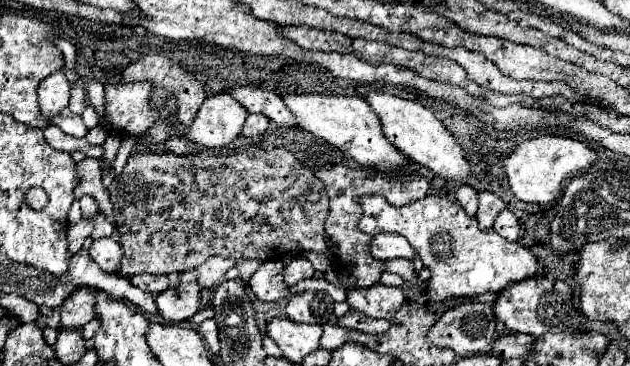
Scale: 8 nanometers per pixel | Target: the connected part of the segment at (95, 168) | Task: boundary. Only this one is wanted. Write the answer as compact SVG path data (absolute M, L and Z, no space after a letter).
M85 158L81 162L77 162L77 176L79 176L79 186L74 190L74 196L76 199L80 199L83 195L90 195L99 202L99 212L115 226L117 230L117 224L115 224L115 216L113 216L113 206L111 206L111 200L109 200L109 192L103 188L101 184L101 166L99 166L99 160L97 158Z

